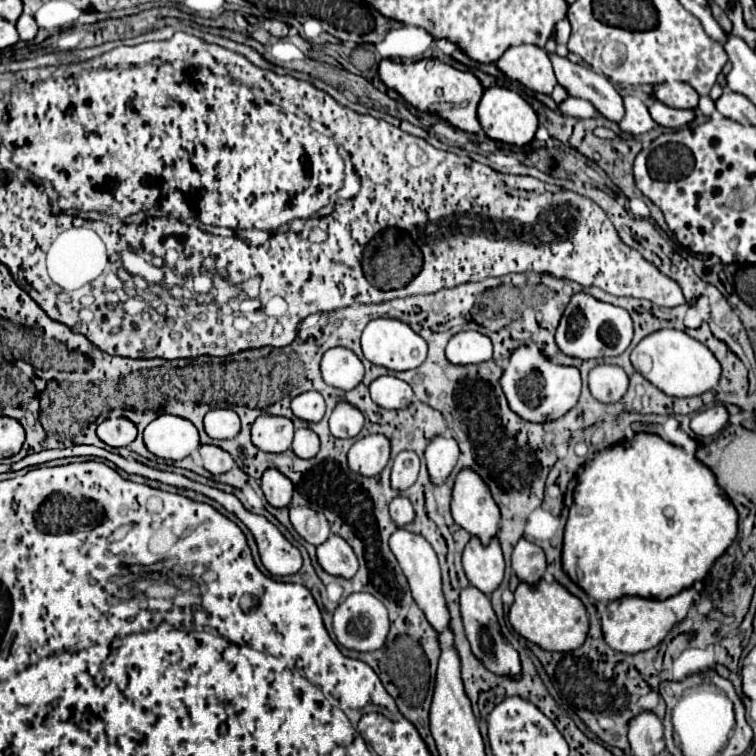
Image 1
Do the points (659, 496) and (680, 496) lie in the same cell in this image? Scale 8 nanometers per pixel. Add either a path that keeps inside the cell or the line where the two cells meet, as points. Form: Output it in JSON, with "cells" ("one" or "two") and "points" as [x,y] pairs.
{"cells":"one","points":[[669,501]]}

